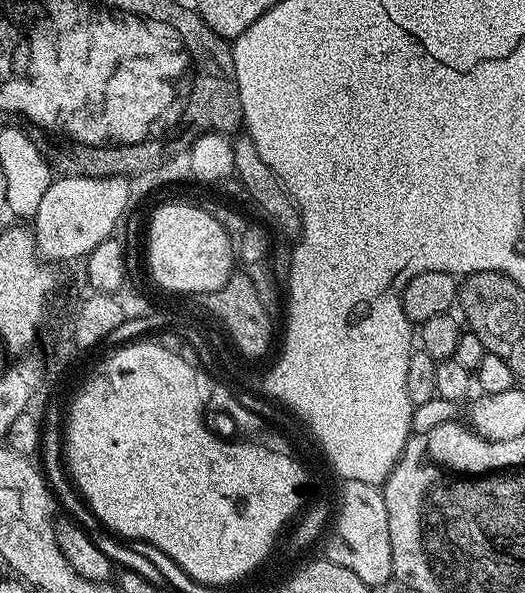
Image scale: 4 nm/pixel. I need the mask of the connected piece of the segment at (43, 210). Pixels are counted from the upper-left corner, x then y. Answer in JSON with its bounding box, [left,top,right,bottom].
[34,176,128,265]

